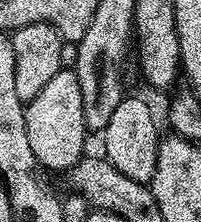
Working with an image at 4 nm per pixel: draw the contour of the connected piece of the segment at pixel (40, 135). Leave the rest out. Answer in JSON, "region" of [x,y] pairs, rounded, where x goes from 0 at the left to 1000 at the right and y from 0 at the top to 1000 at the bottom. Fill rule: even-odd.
{"region":[[[303,302],[299,324],[229,369],[189,441],[134,455],[119,545],[149,676],[204,761],[333,779],[398,734],[448,599],[408,495],[408,387],[388,387],[388,351],[353,302]]]}

